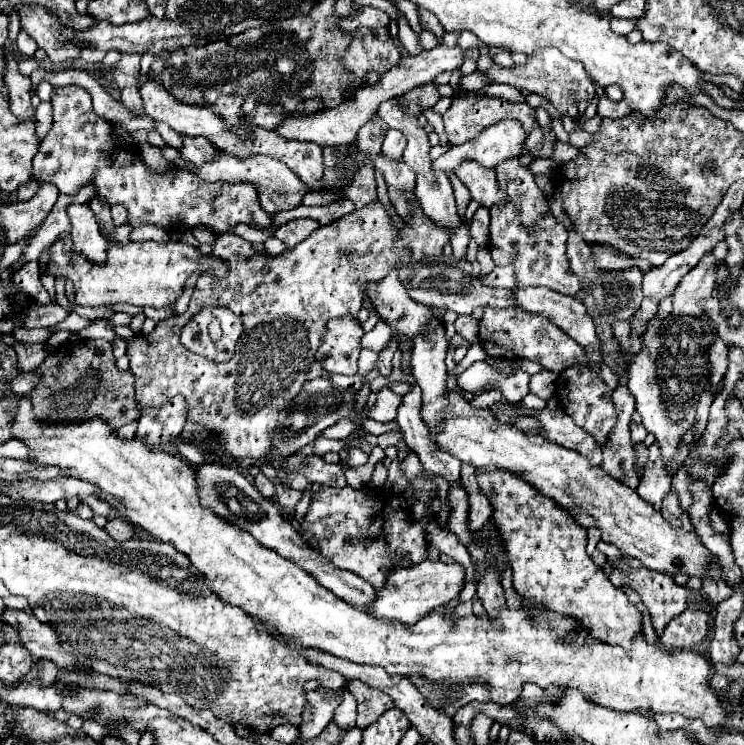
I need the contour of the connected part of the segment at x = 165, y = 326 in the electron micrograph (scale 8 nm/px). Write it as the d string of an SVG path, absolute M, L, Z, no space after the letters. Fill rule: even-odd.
M371 201L369 205L355 209L349 215L333 221L331 225L319 227L313 231L305 241L301 241L295 249L287 249L277 257L269 257L265 251L253 251L251 243L239 237L239 261L229 265L229 271L221 279L213 279L209 271L199 277L191 303L183 315L173 315L163 319L155 325L151 335L139 333L129 337L127 343L127 357L131 361L131 373L135 377L135 395L141 409L161 407L175 395L185 397L187 401L187 421L197 423L209 429L209 435L219 439L221 451L231 459L245 459L251 457L259 461L265 457L273 445L273 437L277 433L277 419L279 411L285 411L289 403L299 395L301 387L307 381L307 373L311 363L315 361L315 353L325 337L325 323L335 317L353 315L357 317L361 303L363 303L363 285L367 281L375 281L387 275L389 267L395 267L397 261L411 263L421 261L425 255L439 255L443 245L449 243L451 231L445 227L437 227L419 205L411 203L409 221L403 219L403 227L397 229L393 219L389 217L383 203ZM269 267L269 273L263 275L261 269ZM205 305L229 305L233 313L237 313L243 321L243 335L235 349L235 355L227 363L207 361L187 349L181 349L179 331Z

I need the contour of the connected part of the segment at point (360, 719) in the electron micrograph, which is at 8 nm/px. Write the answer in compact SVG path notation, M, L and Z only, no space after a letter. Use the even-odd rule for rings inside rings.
M350 681L348 690L357 701L356 726L362 729L375 723L381 713L385 713L387 709L393 707L393 699L389 695L385 695L383 691L372 688L361 681Z

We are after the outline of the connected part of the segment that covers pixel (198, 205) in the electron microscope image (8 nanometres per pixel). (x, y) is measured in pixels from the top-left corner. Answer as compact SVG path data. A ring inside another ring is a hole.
M83 87L53 89L53 125L41 141L39 153L33 159L33 177L53 183L59 192L75 195L84 185L92 183L98 195L110 205L121 204L129 211L129 223L161 225L165 229L183 229L203 225L215 235L231 231L237 223L247 223L257 229L271 225L271 215L257 201L257 191L249 183L205 183L191 171L171 169L167 173L151 171L135 149L115 147L119 139L113 133L111 121L99 117L91 107L91 95Z

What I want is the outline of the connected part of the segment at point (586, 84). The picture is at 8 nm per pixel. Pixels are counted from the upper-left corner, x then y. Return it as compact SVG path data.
M553 47L545 49L545 51L537 51L533 57L527 59L527 63L523 67L505 69L505 67L493 65L487 71L487 75L489 75L491 83L507 83L507 85L513 85L517 89L527 89L531 93L547 97L561 115L567 115L573 119L581 117L585 113L585 109L593 101L595 89L597 89L597 85L589 79L589 75L581 67L581 63L561 55L561 51L557 51Z

